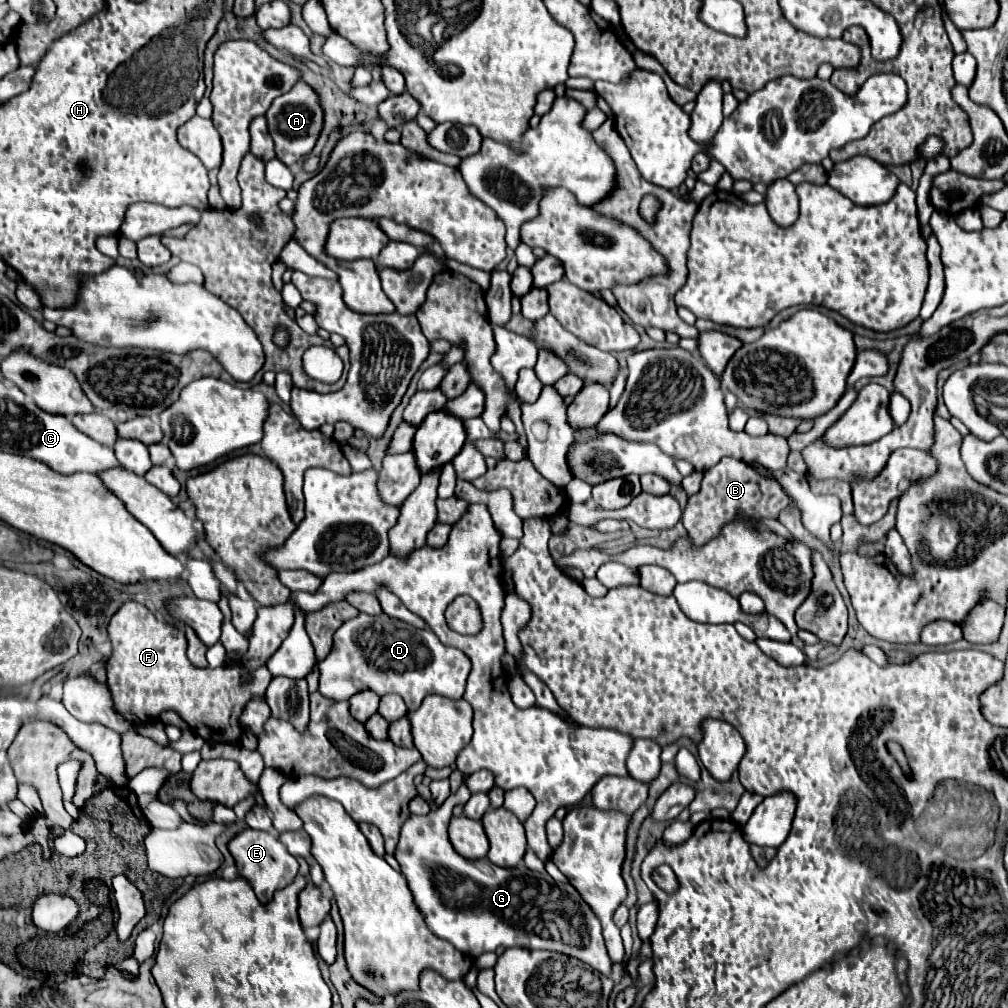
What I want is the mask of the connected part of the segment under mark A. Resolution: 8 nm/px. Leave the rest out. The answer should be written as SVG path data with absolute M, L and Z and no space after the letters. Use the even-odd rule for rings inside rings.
M298 81L288 93L276 97L276 101L270 105L266 113L266 119L270 135L274 139L276 159L280 159L284 165L292 165L300 161L300 157L310 153L322 129L322 109L318 105L318 97L304 81Z

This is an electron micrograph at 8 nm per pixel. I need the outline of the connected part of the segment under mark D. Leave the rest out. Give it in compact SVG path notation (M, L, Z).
M360 613L358 617L348 619L334 633L332 651L318 667L318 691L328 699L348 701L352 695L372 689L380 697L390 693L400 695L410 711L416 711L428 695L460 699L470 673L470 661L462 651L442 645L428 629L416 629L384 613Z

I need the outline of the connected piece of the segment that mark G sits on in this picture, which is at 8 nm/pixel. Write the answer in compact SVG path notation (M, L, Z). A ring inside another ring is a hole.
M462 783L454 795L450 795L440 807L432 809L428 815L410 815L400 833L400 843L396 847L394 857L402 867L402 873L414 895L414 903L426 921L426 927L440 939L450 941L458 951L462 951L472 959L476 959L486 951L496 951L498 947L516 945L516 947L528 947L528 949L558 951L588 963L590 967L594 967L604 975L610 975L612 961L604 947L600 921L592 913L590 905L578 895L578 891L570 883L556 883L550 877L538 879L530 875L530 869L522 863L516 867L498 867L490 861L484 861L484 863L470 861L456 853L456 849L448 839L448 823L452 817L452 809L456 805L464 805L468 799L470 799L470 791Z

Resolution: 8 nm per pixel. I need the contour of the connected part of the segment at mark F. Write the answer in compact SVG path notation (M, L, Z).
M128 601L122 605L120 611L114 613L112 621L108 623L108 635L112 641L112 657L104 663L106 667L106 685L110 689L110 697L114 701L114 709L130 723L140 725L146 719L158 717L162 711L172 709L182 715L182 719L208 743L236 743L240 739L242 727L238 727L240 713L246 705L246 701L254 695L264 695L272 675L266 667L258 669L252 675L252 681L248 685L240 685L242 667L240 665L226 665L216 669L198 669L194 667L186 657L186 637L184 631L158 621L142 603Z

